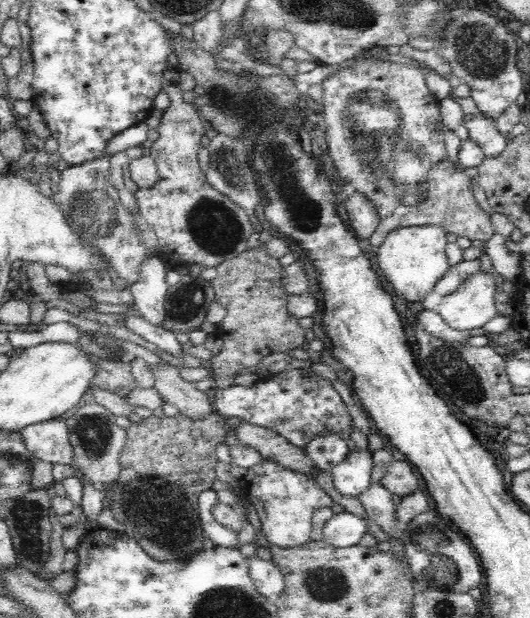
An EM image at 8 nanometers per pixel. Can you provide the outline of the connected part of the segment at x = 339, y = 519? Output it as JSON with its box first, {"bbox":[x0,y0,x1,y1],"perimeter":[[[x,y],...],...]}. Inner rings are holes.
{"bbox":[322,512,366,548],"perimeter":[[[341,512],[324,524],[322,528],[323,540],[337,548],[355,546],[366,533],[366,522],[355,516],[353,512]]]}

